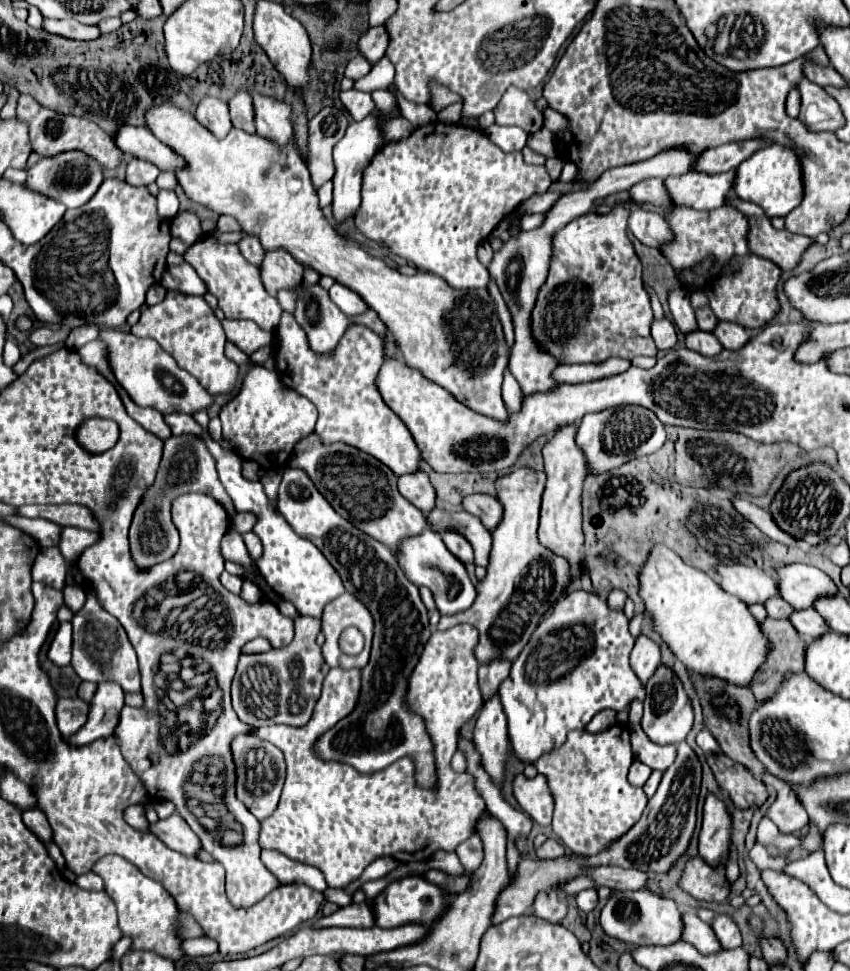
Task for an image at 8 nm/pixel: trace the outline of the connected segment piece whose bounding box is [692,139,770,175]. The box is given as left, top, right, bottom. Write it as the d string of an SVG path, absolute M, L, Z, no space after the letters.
M750 139L750 141L740 141L734 145L720 145L714 149L706 149L706 153L702 153L692 169L706 173L706 175L716 175L716 173L726 173L730 169L736 169L746 157L750 157L756 149L768 147L770 143L766 141L758 141L758 139Z

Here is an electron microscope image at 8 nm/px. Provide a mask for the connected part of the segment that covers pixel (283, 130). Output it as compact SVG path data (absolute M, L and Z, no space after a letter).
M252 91L252 101L254 101L254 121L258 135L272 139L274 143L286 143L292 137L290 103L266 97L256 91Z

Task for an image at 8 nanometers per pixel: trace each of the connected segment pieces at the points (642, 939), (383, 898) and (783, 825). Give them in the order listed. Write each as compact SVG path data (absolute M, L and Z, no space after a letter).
M648 889L640 891L616 891L600 915L602 929L628 945L670 945L682 937L682 915L674 899L650 893Z
M404 877L390 883L382 893L378 893L372 901L374 907L374 923L384 929L392 929L404 925L406 921L434 921L438 913L444 909L444 897L438 885L426 883L422 877Z
M772 775L771 788L777 790L776 801L766 811L766 817L772 819L782 833L796 833L802 827L808 825L808 815L802 805L798 805L798 799L794 793L790 793L790 786L784 781Z

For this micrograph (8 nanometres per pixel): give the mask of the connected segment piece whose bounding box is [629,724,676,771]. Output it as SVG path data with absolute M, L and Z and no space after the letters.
M640 724L629 725L631 746L635 760L648 765L650 769L666 771L676 759L674 745L657 745L650 741Z

